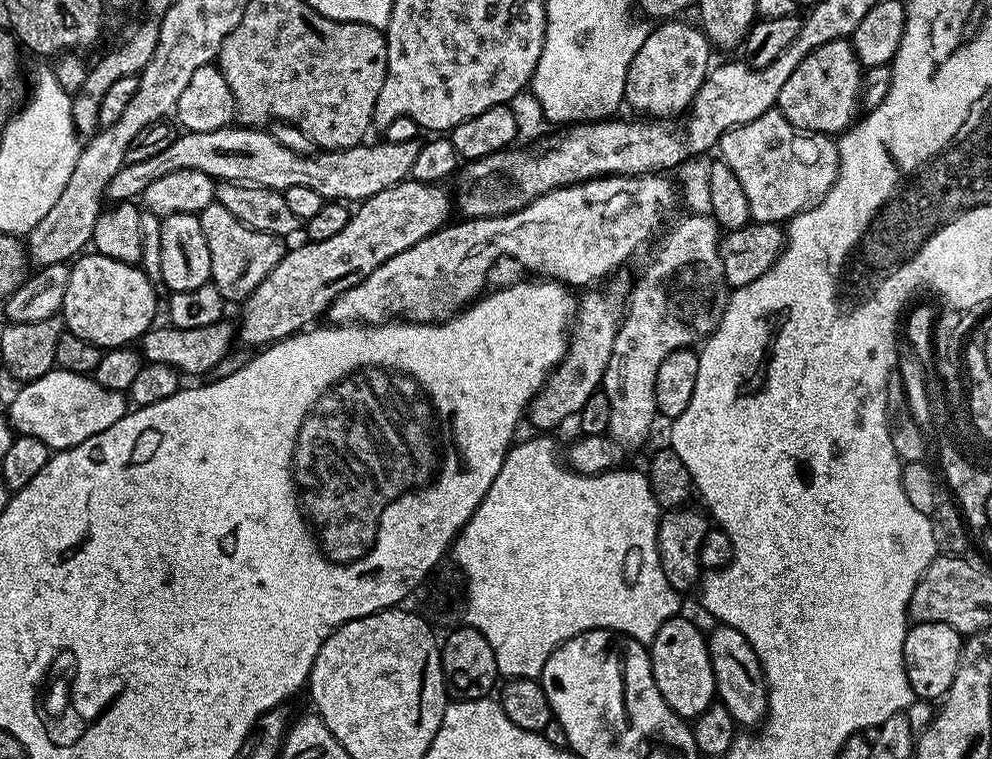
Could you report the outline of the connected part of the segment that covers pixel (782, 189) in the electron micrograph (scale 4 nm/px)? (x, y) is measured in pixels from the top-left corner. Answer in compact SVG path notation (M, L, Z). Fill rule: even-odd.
M773 110L724 135L718 156L742 182L752 220L758 224L780 224L809 205L819 204L834 186L840 173L836 146L831 135L799 131L779 110Z

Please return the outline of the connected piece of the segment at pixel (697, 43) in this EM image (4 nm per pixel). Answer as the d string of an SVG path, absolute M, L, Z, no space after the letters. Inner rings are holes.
M668 18L657 24L660 25L649 31L646 42L640 44L638 54L634 54L628 73L624 75L624 99L627 107L637 108L640 111L637 113L645 117L676 118L687 113L692 107L692 99L698 94L702 82L708 77L710 71L708 59L711 58L713 49L708 43L707 36L704 35L703 28L695 23L687 24L684 18Z

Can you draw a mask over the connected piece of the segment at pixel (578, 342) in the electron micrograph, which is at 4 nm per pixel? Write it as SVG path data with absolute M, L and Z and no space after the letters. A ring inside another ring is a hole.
M588 290L579 297L576 319L570 329L566 354L552 369L552 375L544 381L538 394L528 405L527 419L532 419L533 429L552 430L563 420L575 417L586 406L586 398L603 385L606 366L610 362L610 350L614 350L614 338L618 327L618 312L600 292ZM585 295L585 296L584 296ZM584 296L584 297L583 297Z

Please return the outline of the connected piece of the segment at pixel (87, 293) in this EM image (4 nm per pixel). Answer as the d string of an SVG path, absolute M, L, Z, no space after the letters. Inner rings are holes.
M99 254L88 255L81 255L68 270L70 282L66 282L66 298L62 309L65 329L78 334L78 338L86 338L86 342L94 342L102 350L123 348L139 341L155 321L152 319L156 316L157 285L148 281L143 268L135 264L118 262Z

